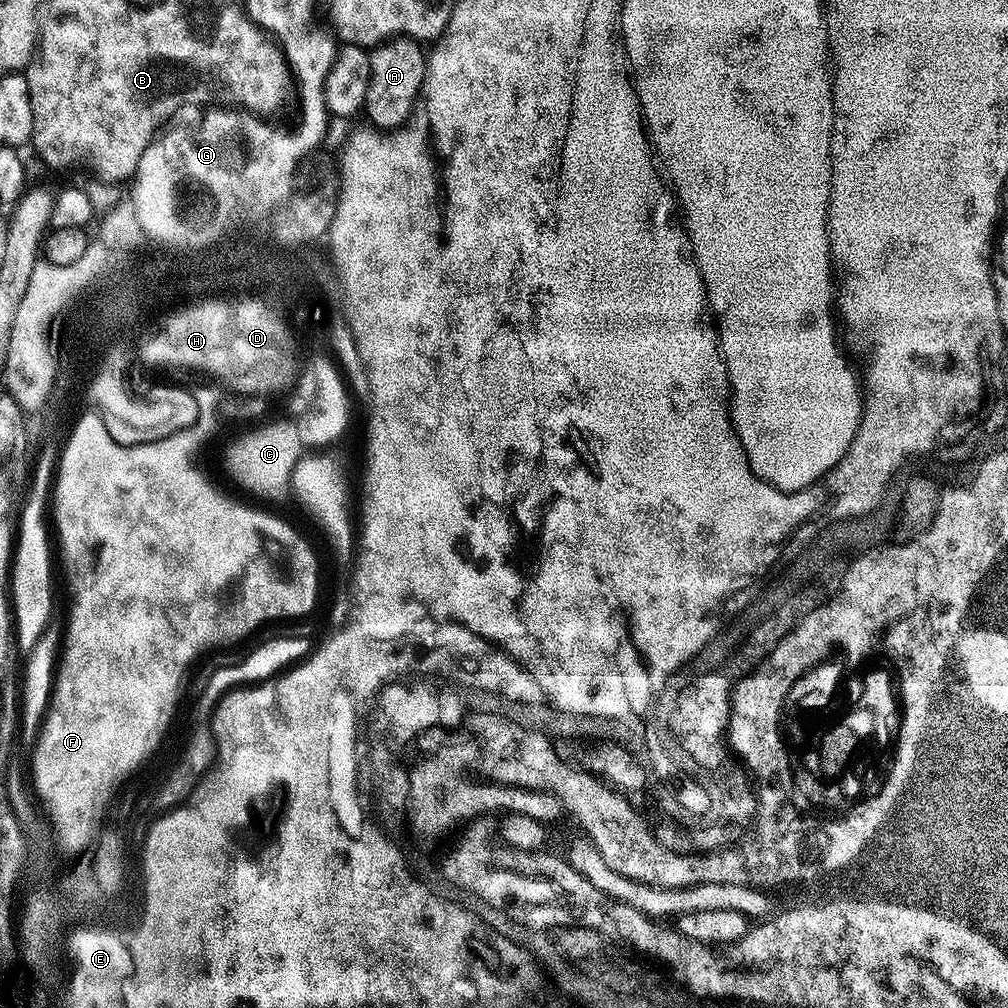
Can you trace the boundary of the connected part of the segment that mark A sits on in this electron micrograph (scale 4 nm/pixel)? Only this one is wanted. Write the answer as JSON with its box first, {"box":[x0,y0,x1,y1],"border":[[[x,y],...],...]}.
{"box":[362,38,426,130],"border":[[[407,38],[389,40],[377,45],[370,52],[370,86],[366,90],[366,98],[362,109],[363,115],[368,115],[367,123],[377,130],[399,130],[412,117],[418,101],[424,90],[424,75],[426,74],[426,52],[419,43]]]}

